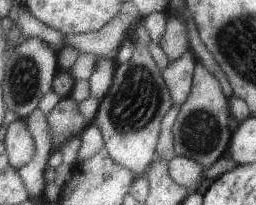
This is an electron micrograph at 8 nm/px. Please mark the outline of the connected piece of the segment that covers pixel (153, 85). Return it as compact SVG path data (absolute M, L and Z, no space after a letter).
M144 19L135 26L139 43L135 46L134 55L116 67L113 86L108 95L101 100L99 109L92 120L101 127L106 150L110 152L117 164L130 168L137 177L146 176L154 163L157 142L161 136L161 122L165 114L173 108L174 98L167 82L147 50L152 38Z

